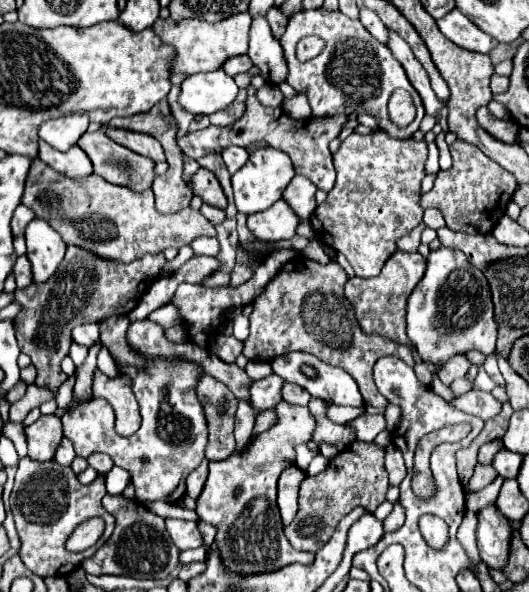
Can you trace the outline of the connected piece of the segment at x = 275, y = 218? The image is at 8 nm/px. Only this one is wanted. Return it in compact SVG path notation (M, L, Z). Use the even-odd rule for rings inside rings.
M278 200L268 210L256 212L248 216L248 228L250 232L266 242L278 242L288 240L296 234L296 228L300 224L300 218L292 212L286 200Z

